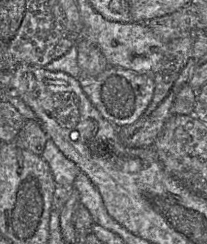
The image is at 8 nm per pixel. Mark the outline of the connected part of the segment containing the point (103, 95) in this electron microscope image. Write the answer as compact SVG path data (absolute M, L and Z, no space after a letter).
M108 66L95 77L83 76L80 71L80 77L77 79L84 93L99 113L117 127L135 123L148 108L155 89L151 74L138 74L115 66Z

